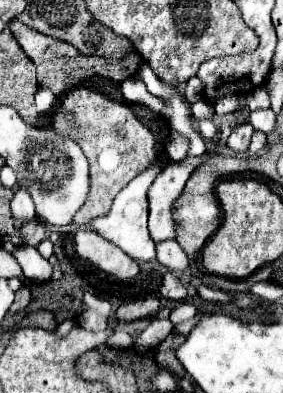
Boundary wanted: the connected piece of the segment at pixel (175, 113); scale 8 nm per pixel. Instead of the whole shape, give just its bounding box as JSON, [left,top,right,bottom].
[138,65,206,157]

